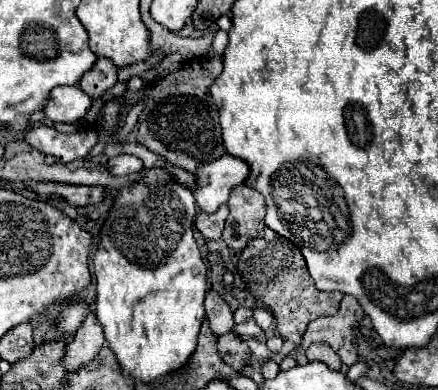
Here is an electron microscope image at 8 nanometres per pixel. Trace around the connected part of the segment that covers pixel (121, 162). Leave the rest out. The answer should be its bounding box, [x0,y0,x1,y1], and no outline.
[107,154,143,176]

